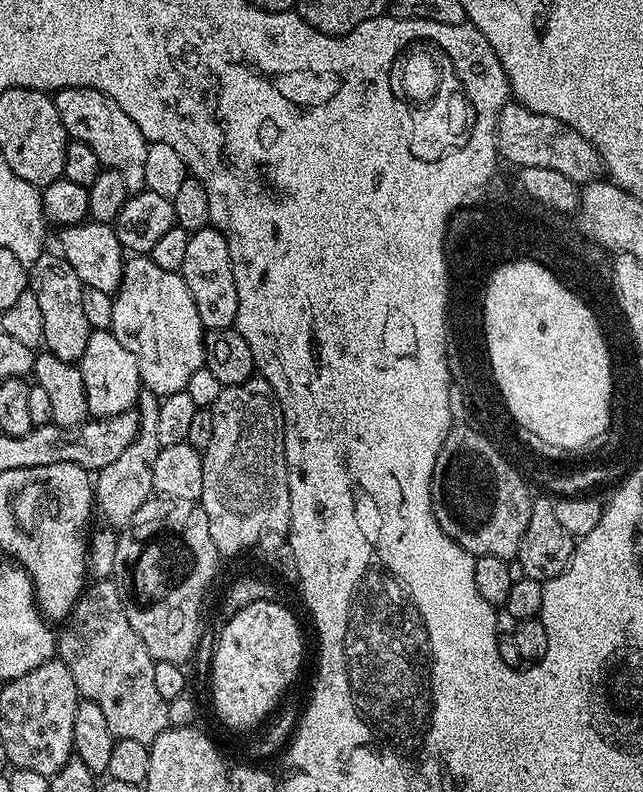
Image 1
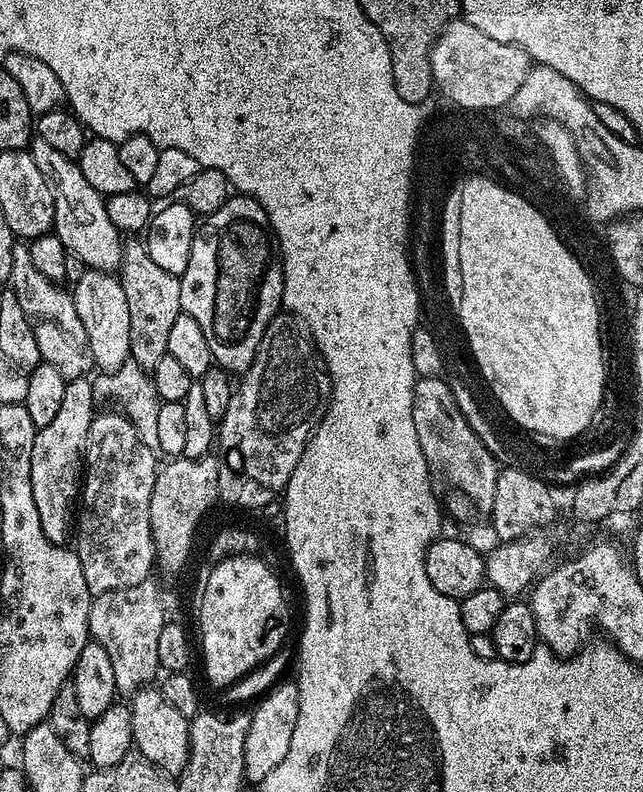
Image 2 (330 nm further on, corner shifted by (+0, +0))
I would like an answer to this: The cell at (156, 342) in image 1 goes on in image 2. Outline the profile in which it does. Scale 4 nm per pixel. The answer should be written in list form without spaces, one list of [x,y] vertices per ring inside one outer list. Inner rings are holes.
[[[33,139],[30,153],[45,176],[54,181],[54,234],[60,239],[62,246],[69,253],[82,258],[88,270],[115,273],[120,267],[122,233],[116,229],[114,222],[110,222],[110,214],[106,214],[105,197],[98,190],[94,190],[94,186],[86,182],[86,178],[82,178],[82,170],[75,159],[58,153],[49,142]]]

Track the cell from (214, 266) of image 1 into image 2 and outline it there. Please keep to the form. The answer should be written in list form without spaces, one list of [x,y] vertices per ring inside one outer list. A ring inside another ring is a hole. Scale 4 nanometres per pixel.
[[[229,195],[220,209],[203,217],[202,223],[196,229],[194,246],[190,250],[190,262],[184,273],[179,276],[180,307],[183,315],[194,318],[194,322],[202,326],[204,333],[209,336],[213,361],[229,374],[243,374],[248,371],[248,367],[254,362],[254,354],[258,350],[266,326],[284,303],[284,269],[268,264],[270,232],[267,224],[266,210],[253,196]],[[263,272],[264,300],[256,300],[256,295],[260,292],[260,275]]]

